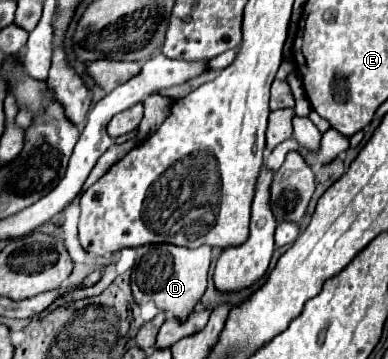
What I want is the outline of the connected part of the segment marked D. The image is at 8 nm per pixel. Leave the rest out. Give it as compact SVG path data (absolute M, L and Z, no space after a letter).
M145 244L137 248L137 262L131 272L131 290L137 304L155 302L159 310L183 320L201 300L207 288L211 248L183 248L175 244Z

